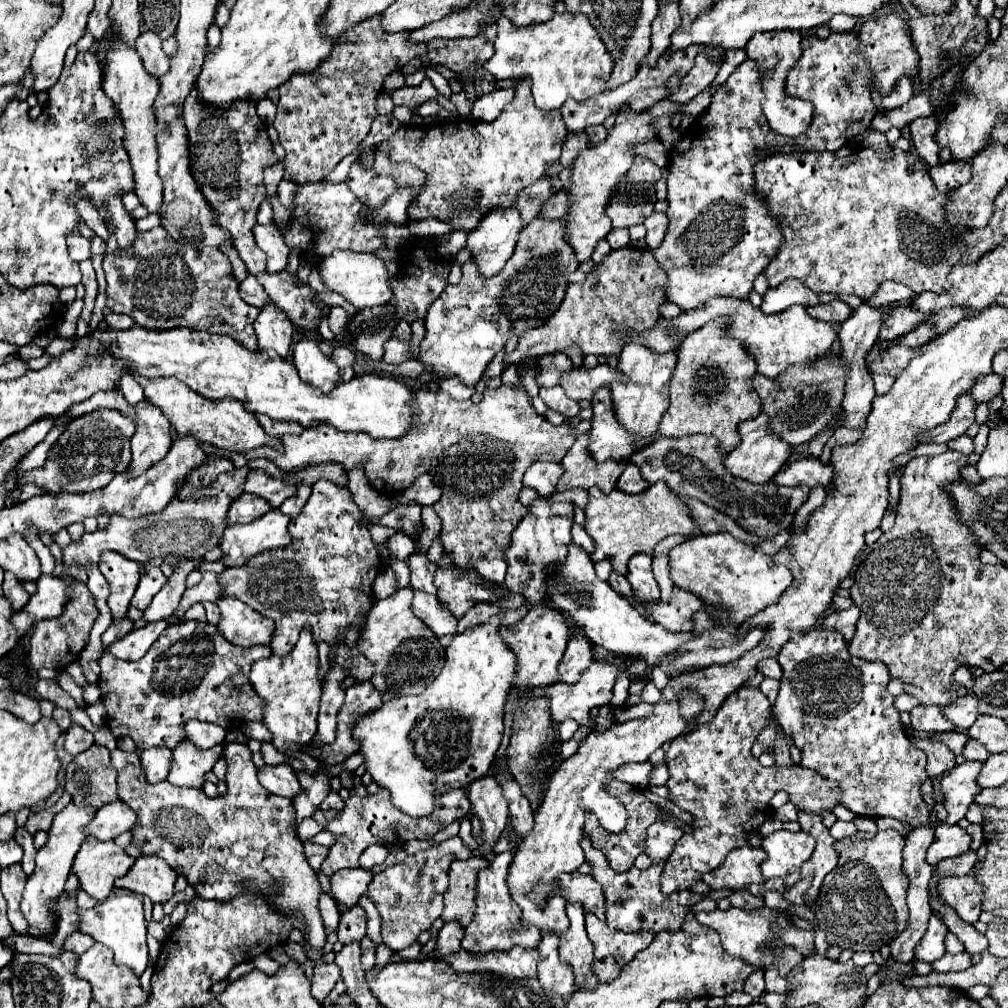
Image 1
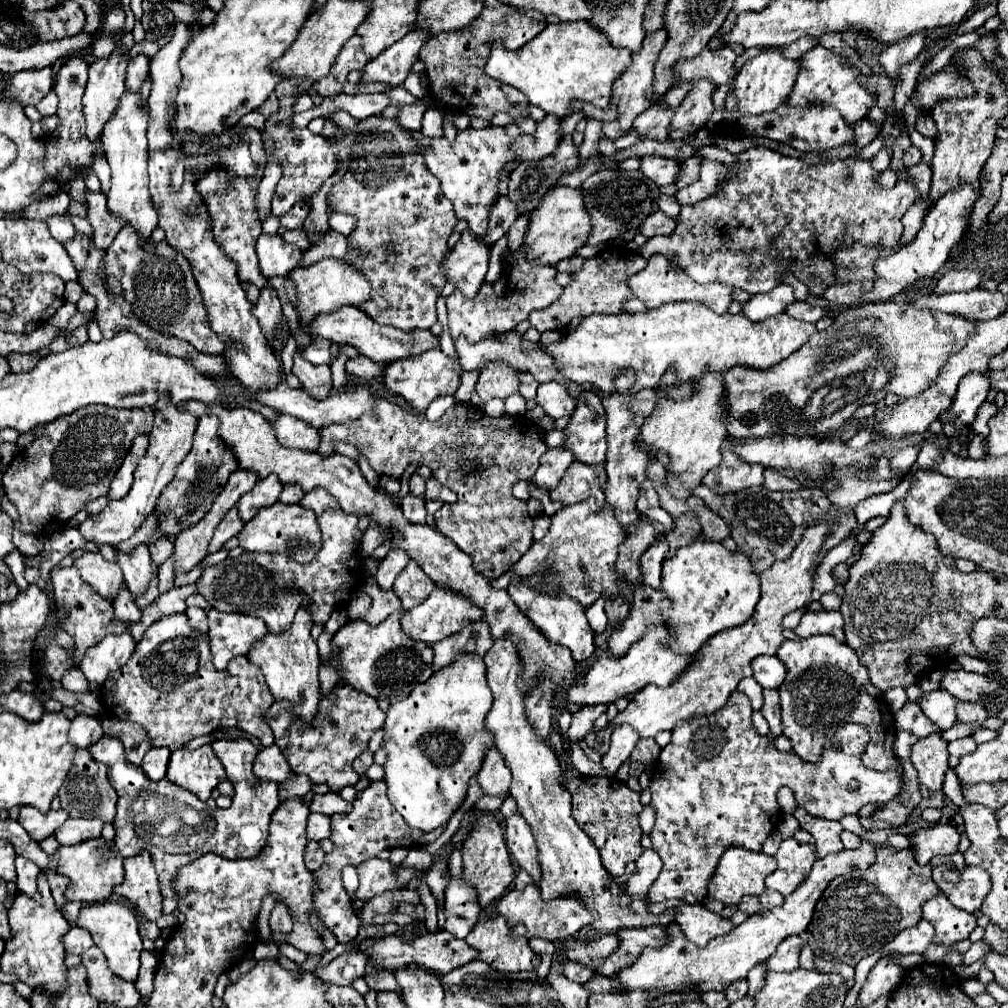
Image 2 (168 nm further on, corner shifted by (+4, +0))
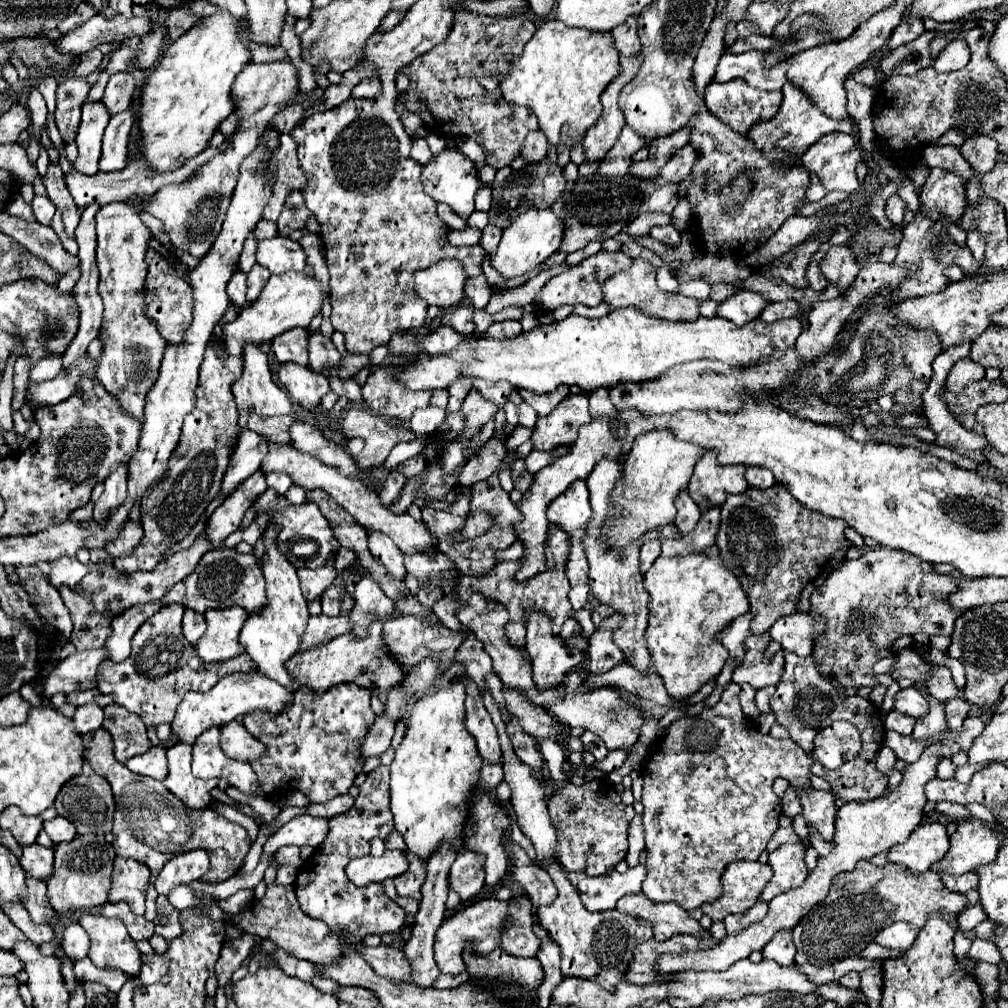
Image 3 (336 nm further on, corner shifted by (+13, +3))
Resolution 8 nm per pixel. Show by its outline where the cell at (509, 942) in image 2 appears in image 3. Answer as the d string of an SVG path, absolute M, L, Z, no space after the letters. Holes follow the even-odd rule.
M470 948L462 954L466 972L476 980L498 980L518 984L528 992L536 990L544 980L544 970L536 958L516 958L504 950L492 950L488 956L476 956Z

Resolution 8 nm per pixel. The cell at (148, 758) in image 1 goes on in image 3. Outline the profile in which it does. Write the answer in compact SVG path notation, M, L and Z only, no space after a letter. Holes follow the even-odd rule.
M152 746L148 752L134 756L126 764L134 774L150 776L156 780L164 780L168 776L168 760L166 760L166 750L160 746Z

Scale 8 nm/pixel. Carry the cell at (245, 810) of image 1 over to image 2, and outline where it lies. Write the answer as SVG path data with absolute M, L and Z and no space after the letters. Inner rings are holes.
M105 735L89 747L97 761L107 763L109 781L119 795L117 815L113 821L115 845L123 857L135 857L141 851L149 851L159 873L165 915L177 909L179 897L175 893L175 877L181 867L203 853L217 853L229 859L257 857L267 845L269 819L279 807L279 785L259 781L251 771L259 751L249 739L217 739L211 747L227 771L227 779L235 785L229 809L211 809L207 803L197 799L197 795L167 779L149 781L139 765L125 763L125 747L115 737Z

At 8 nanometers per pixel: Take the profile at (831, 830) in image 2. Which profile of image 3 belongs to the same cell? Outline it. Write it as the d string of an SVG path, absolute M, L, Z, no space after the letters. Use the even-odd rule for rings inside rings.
M812 786L798 790L800 802L802 802L802 814L808 824L812 824L824 840L832 840L834 836L834 820L836 820L836 804L834 796L826 790L816 790Z

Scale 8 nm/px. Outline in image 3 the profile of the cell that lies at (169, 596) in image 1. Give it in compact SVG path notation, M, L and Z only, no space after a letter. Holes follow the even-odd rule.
M244 430L238 438L236 448L234 448L232 462L230 462L226 476L224 476L224 482L222 482L222 490L224 492L236 490L236 486L242 480L252 476L260 468L262 458L266 454L268 454L268 444L264 444L264 436Z

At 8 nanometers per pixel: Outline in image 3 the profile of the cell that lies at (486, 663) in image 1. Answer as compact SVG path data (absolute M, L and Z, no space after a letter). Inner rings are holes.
M452 682L448 688L440 688L436 694L420 698L408 718L404 740L396 748L396 758L390 766L390 808L394 814L394 824L402 834L408 850L414 852L420 860L428 860L442 844L450 842L458 848L464 844L464 828L468 828L470 816L470 800L464 800L464 796L468 796L468 788L480 780L482 768L480 754L476 752L476 740L464 728L464 698L466 692L464 684L460 682Z

